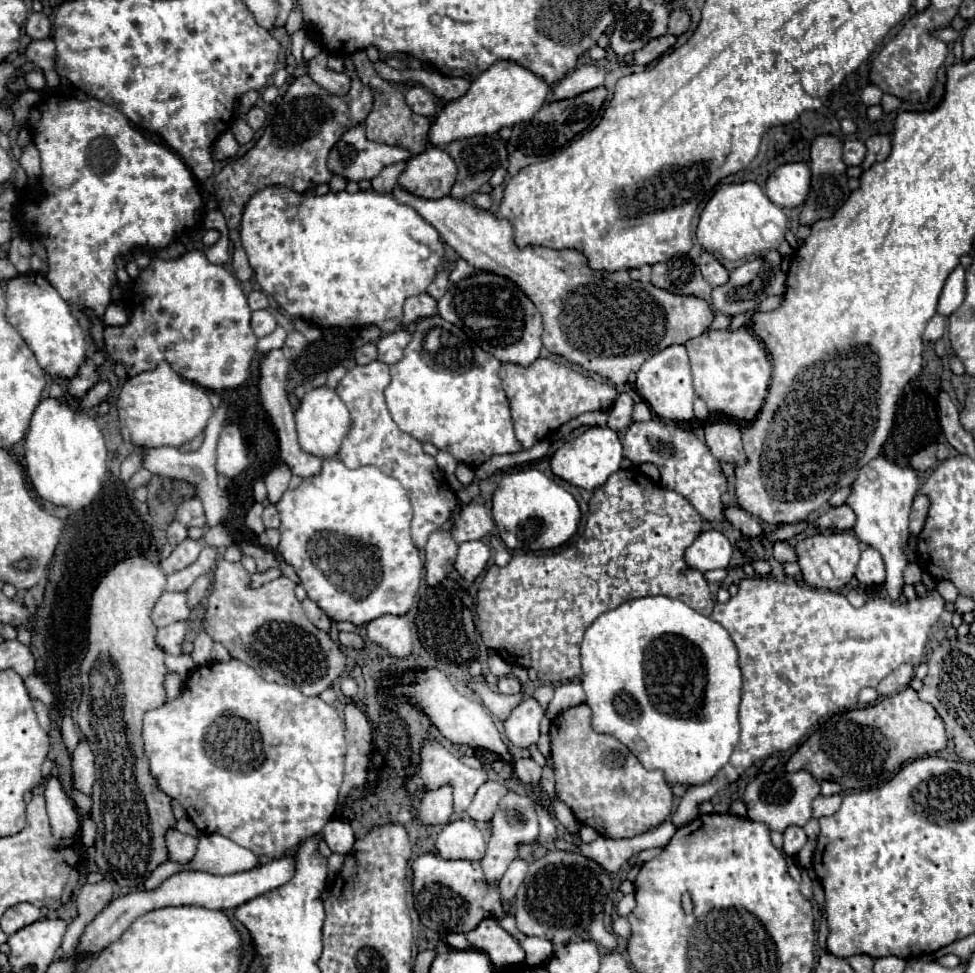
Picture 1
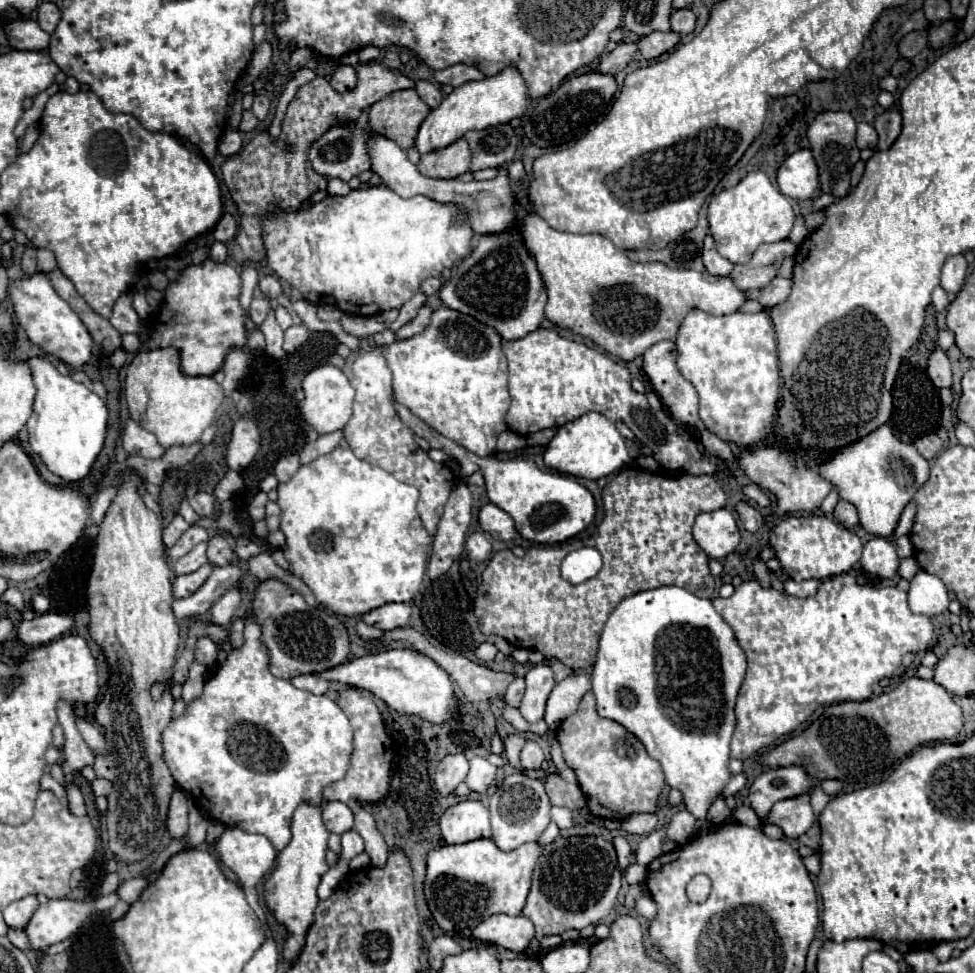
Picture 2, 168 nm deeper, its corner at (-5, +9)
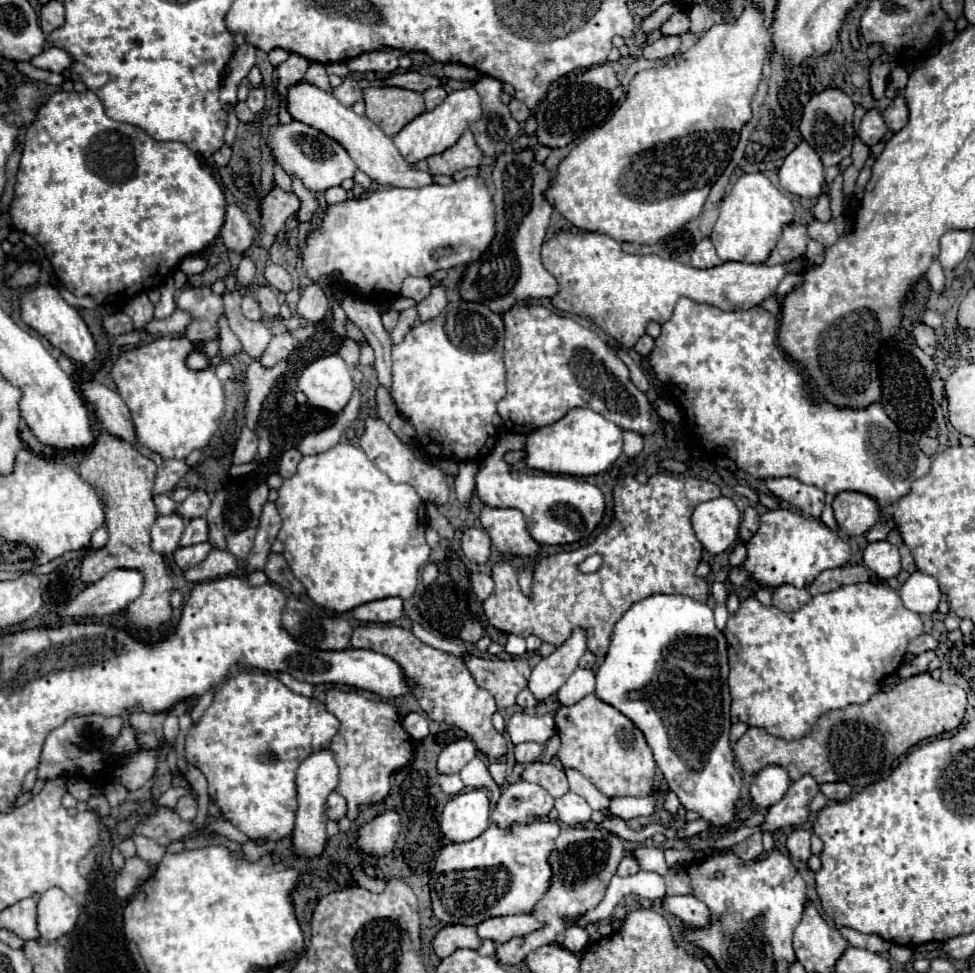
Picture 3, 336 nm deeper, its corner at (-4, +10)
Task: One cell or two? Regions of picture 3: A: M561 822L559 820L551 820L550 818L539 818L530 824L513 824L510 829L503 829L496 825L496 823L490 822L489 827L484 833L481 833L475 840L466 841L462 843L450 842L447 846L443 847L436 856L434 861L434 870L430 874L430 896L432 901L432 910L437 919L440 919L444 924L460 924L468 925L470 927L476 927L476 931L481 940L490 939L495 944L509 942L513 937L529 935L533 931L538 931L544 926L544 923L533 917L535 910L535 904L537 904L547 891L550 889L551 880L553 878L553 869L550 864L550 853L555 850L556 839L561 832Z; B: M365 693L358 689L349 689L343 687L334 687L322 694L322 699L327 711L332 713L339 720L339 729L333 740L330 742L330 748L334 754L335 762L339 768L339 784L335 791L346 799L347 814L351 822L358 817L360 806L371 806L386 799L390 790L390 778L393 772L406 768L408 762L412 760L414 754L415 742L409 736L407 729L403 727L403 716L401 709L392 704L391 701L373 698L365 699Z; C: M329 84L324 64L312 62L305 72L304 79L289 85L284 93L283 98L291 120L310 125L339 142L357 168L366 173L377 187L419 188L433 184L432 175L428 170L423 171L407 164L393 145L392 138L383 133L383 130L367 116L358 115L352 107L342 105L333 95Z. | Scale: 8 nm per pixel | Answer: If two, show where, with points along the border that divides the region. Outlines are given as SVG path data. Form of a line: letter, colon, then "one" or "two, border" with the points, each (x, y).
A: two, border (531, 914), (518, 913), (490, 916), (475, 926)
B: one
C: two, border (304, 77), (308, 82), (324, 89), (330, 89)

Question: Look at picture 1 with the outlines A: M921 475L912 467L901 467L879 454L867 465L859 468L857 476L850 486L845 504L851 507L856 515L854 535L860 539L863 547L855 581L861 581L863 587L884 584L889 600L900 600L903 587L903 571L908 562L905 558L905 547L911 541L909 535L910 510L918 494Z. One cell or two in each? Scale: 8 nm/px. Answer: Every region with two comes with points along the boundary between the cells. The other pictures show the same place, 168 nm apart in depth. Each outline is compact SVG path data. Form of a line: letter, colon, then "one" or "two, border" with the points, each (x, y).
A: two, border (865, 546), (872, 546), (880, 554), (885, 570), (884, 583)

